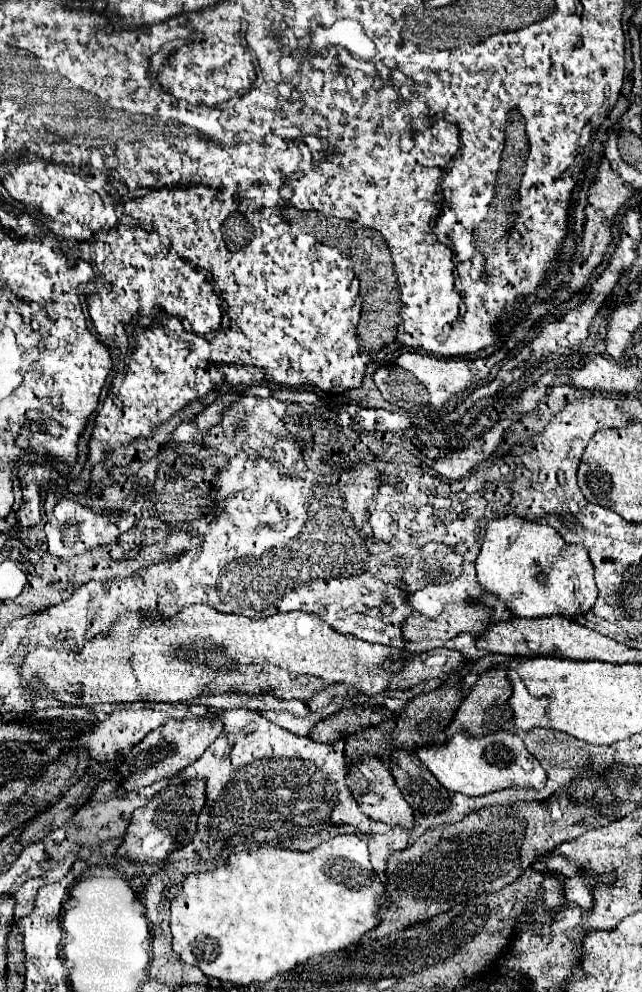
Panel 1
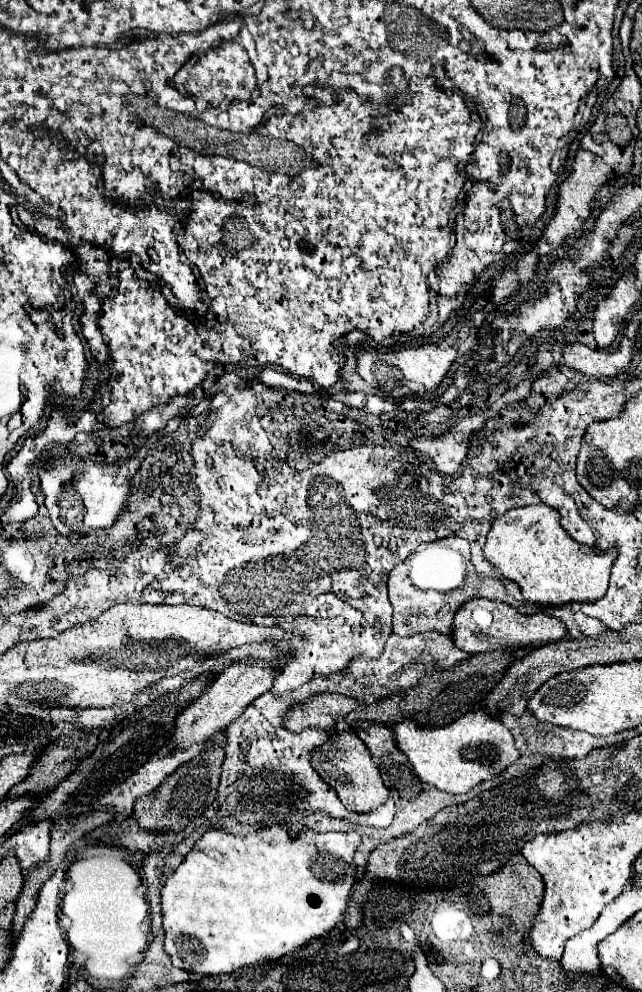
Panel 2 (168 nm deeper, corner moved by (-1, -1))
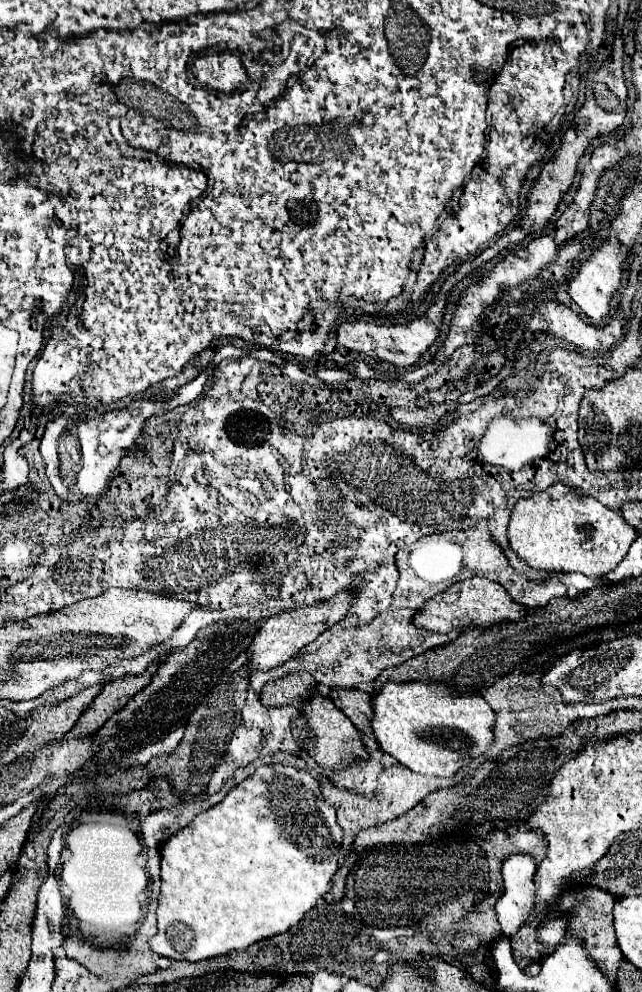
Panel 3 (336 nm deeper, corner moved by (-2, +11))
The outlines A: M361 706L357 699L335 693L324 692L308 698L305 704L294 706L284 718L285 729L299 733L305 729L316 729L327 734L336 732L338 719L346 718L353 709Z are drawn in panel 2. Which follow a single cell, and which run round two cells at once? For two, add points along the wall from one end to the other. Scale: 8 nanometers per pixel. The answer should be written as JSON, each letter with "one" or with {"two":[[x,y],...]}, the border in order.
{"A":"one"}

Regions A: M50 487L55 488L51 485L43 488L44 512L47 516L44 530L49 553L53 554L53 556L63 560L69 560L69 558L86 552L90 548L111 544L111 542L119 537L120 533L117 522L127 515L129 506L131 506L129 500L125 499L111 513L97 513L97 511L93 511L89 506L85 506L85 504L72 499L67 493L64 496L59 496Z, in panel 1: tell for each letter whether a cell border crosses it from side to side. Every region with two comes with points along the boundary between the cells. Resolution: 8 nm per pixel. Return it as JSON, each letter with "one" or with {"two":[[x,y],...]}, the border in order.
{"A":"one"}

